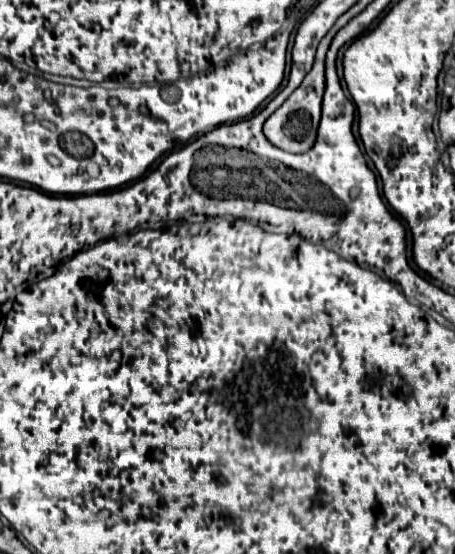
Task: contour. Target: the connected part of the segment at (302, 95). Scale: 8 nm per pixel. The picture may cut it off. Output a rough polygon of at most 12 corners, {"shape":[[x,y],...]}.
{"shape":[[325,64],[265,122],[279,148],[303,154],[315,144]]}

